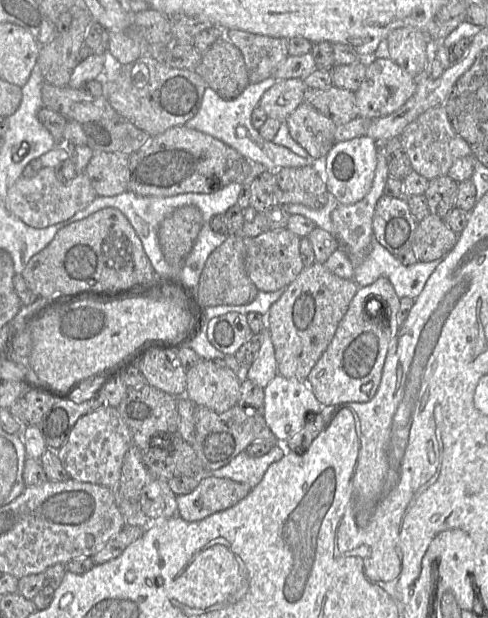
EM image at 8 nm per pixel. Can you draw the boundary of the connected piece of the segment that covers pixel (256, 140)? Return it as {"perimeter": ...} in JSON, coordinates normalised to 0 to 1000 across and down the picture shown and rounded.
{"perimeter":[[[557,123],[531,134],[510,136],[506,142],[486,159],[475,162],[455,160],[436,144],[424,139],[404,184],[393,193],[383,196],[377,202],[385,207],[412,212],[453,227],[455,230],[496,249],[504,257],[514,261],[514,264],[535,265],[545,272],[545,277],[551,278],[566,278],[588,270],[623,270],[637,267],[643,261],[635,256],[619,256],[582,236],[568,235],[559,228],[543,227],[533,218],[529,209],[525,209],[516,201],[514,189],[518,178],[531,170],[541,150],[566,133],[566,126]]]}

